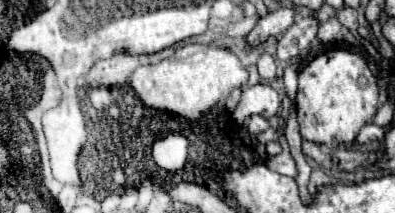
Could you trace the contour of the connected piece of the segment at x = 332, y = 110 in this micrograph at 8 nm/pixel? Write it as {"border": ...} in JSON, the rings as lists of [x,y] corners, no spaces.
{"border":[[[337,48],[319,54],[299,72],[297,120],[305,140],[325,146],[351,144],[361,126],[375,116],[379,99],[378,79],[371,74],[363,59],[358,53]]]}

